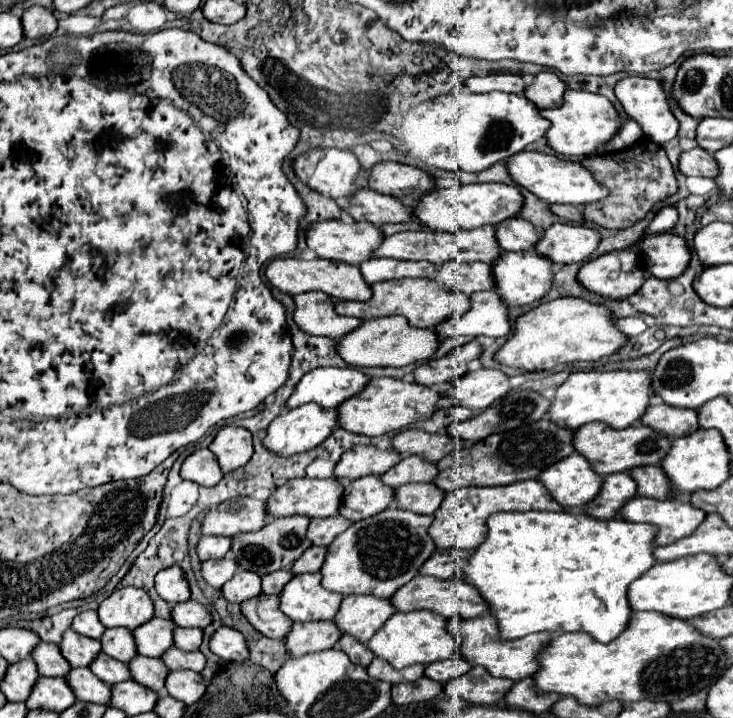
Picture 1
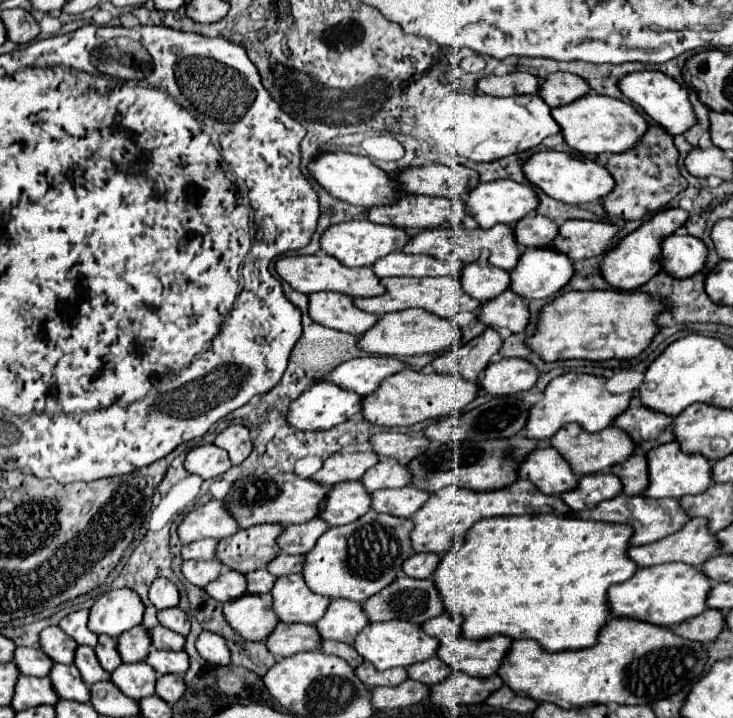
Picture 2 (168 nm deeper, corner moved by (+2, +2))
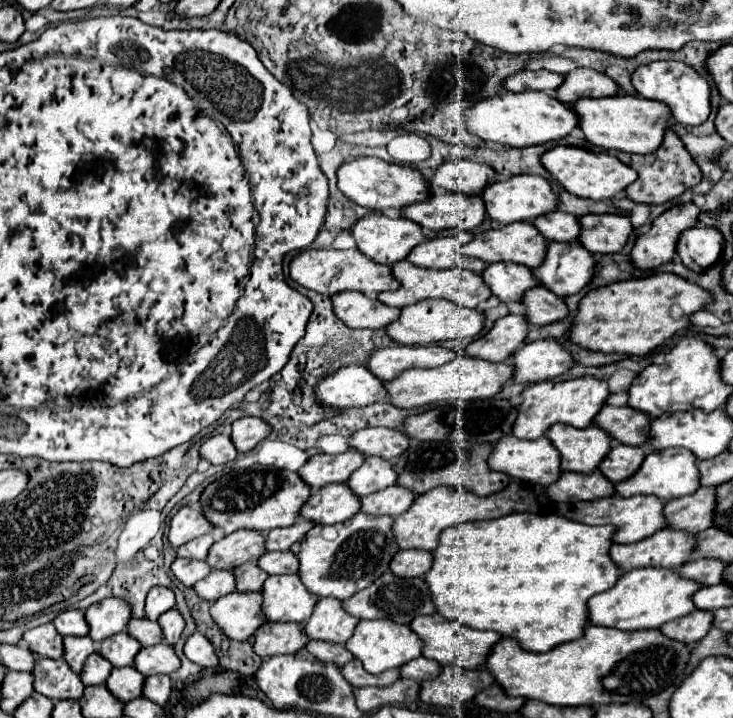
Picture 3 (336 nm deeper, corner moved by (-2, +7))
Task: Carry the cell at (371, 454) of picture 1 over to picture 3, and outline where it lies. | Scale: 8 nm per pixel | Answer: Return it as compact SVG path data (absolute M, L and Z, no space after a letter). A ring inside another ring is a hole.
M348 450L344 454L316 454L306 466L298 470L298 474L310 482L310 488L322 488L332 482L346 482L356 468L360 468L364 456L356 450Z

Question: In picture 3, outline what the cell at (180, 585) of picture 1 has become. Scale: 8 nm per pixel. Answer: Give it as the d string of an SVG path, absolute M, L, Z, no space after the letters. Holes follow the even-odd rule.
M154 586L146 598L146 616L150 620L156 620L162 612L170 610L174 606L174 602L176 602L176 598L174 598L174 592L170 588Z

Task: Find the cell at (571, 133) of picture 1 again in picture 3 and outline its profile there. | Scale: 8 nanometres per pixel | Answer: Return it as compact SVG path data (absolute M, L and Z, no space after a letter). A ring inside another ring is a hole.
M608 96L608 98L582 98L570 104L578 114L578 126L582 128L586 140L604 150L622 150L630 154L650 154L662 144L662 136L666 130L666 122L670 118L670 110L666 104L636 96Z

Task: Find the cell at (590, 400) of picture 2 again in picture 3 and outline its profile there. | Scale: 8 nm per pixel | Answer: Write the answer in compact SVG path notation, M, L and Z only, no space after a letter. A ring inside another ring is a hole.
M580 376L564 382L554 382L554 380L536 382L524 390L524 402L518 408L518 418L514 422L512 434L522 440L536 440L544 436L546 430L556 422L562 422L574 428L586 428L594 424L594 418L598 410L606 406L608 396L610 396L608 384L594 376Z

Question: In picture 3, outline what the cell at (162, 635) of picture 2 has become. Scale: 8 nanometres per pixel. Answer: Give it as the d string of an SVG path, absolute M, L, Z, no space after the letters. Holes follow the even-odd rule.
M148 618L130 620L128 622L128 632L130 632L130 636L138 638L138 642L142 642L142 646L154 646L154 644L164 642L164 634L162 634L160 624L152 622Z

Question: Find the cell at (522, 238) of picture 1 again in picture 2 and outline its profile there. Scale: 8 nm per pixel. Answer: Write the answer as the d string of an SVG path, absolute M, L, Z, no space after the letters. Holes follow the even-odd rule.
M528 215L516 223L514 231L522 247L550 247L558 235L558 223L542 215Z

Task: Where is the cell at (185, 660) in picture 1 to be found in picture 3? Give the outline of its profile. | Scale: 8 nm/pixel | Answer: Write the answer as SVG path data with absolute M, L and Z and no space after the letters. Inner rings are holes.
M156 644L142 648L134 660L134 668L146 676L152 674L172 674L180 668L180 658L170 644Z

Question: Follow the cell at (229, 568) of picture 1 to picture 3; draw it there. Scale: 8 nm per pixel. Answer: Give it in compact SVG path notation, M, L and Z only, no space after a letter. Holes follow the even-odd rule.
M176 558L172 564L172 574L186 586L194 586L198 580L206 578L210 574L210 564L200 560L188 560L188 558Z

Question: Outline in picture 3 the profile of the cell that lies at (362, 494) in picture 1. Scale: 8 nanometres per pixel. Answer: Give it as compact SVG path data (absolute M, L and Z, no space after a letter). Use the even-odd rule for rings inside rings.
M328 484L316 490L306 506L302 506L302 518L320 524L338 524L350 520L360 512L360 498L354 496L348 484Z

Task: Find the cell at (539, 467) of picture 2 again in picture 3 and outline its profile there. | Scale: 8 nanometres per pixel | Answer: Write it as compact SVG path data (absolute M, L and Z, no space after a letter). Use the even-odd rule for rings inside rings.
M506 436L494 446L494 452L490 454L488 464L492 470L506 472L508 476L512 476L516 480L522 480L528 484L540 484L540 486L554 484L562 474L560 452L548 442L546 436L542 436L538 440L520 440L516 436Z

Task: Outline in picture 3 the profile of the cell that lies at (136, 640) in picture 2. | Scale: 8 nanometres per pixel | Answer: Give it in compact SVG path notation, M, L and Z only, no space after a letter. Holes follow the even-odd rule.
M126 630L106 638L100 646L98 652L112 662L112 666L132 666L136 654L142 650L142 644L132 638Z

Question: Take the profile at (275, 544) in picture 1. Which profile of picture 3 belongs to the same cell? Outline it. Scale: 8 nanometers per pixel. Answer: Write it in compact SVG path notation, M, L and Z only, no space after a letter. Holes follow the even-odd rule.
M238 530L214 542L206 560L212 568L234 570L244 562L256 562L266 552L266 536L258 530Z

